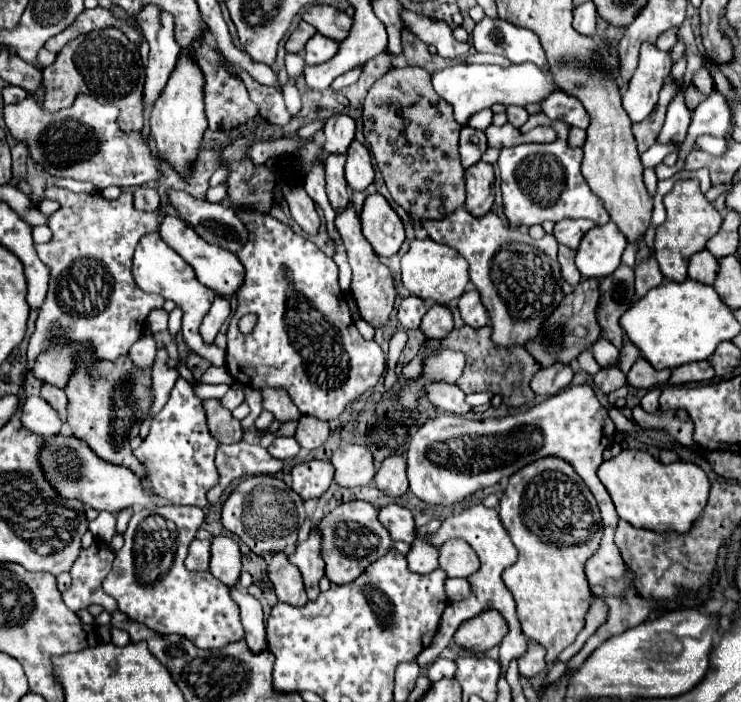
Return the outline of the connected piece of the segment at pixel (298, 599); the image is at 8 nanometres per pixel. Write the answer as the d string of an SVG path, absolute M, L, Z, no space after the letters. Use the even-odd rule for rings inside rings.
M284 553L272 555L266 571L268 571L268 577L270 577L280 601L290 603L290 605L298 605L298 607L308 601L306 591L304 591L304 583L302 583L302 575L288 561L288 557Z

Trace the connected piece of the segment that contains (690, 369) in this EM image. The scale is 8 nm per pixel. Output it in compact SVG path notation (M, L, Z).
M700 361L700 363L684 363L684 367L676 367L672 371L668 383L670 385L684 385L684 383L700 383L700 381L712 381L714 369L710 361Z

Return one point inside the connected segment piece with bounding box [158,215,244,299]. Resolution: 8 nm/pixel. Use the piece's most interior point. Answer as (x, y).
(221, 271)

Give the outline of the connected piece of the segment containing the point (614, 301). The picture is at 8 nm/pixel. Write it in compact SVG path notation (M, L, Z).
M622 263L612 275L600 279L600 293L602 297L598 309L598 323L602 327L602 337L622 349L624 341L618 319L634 297L634 269Z

